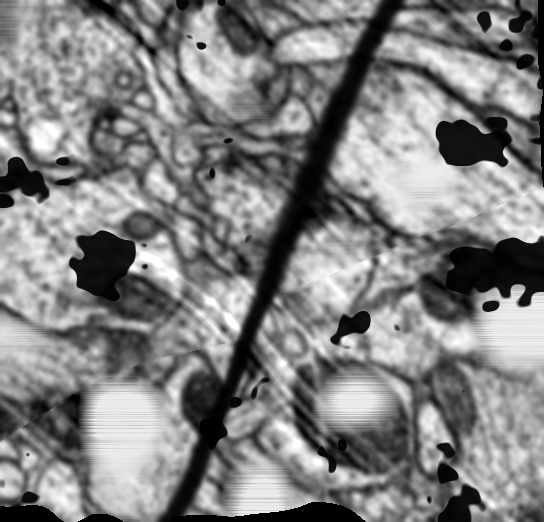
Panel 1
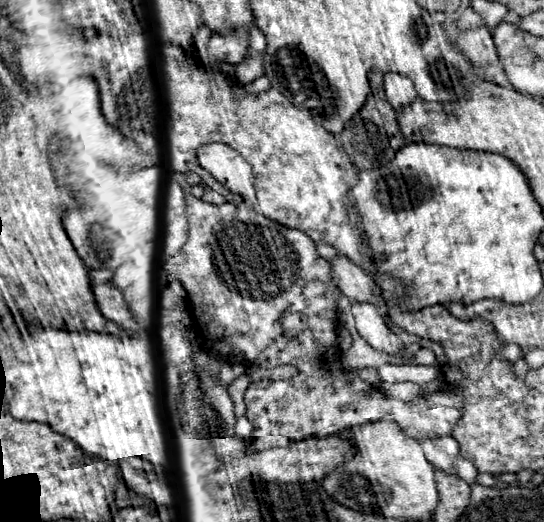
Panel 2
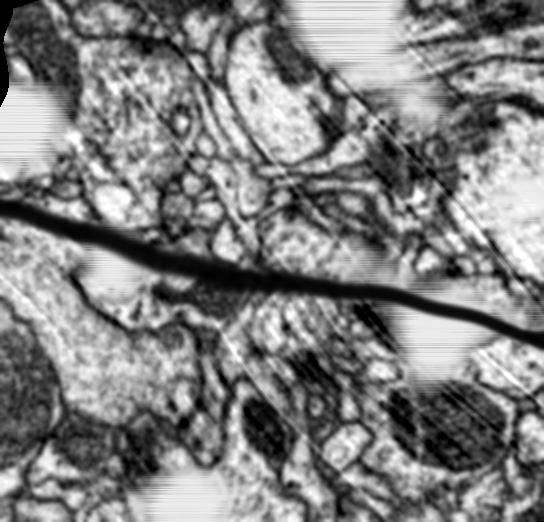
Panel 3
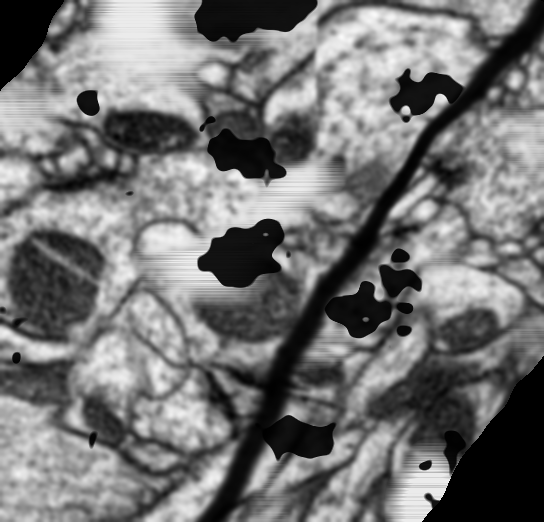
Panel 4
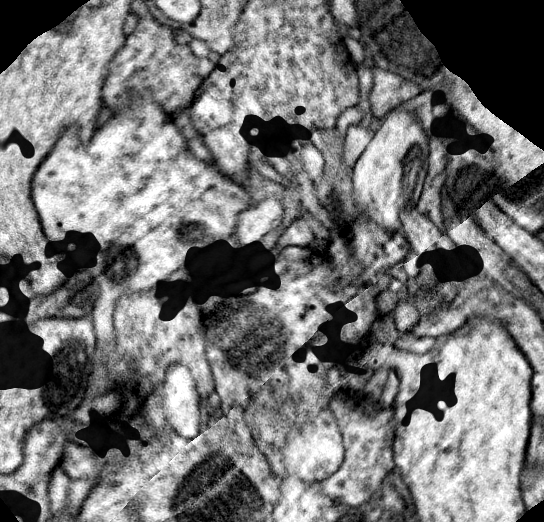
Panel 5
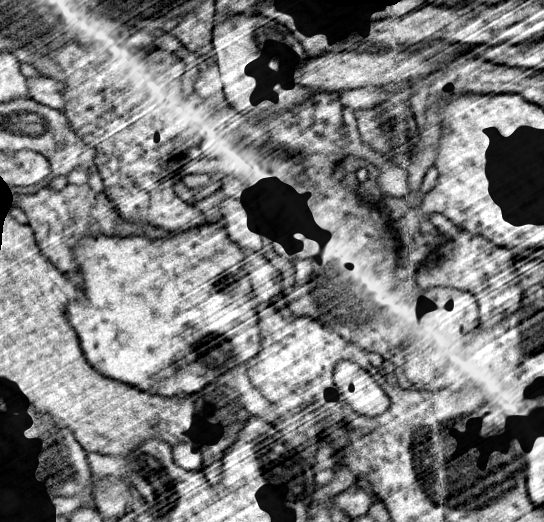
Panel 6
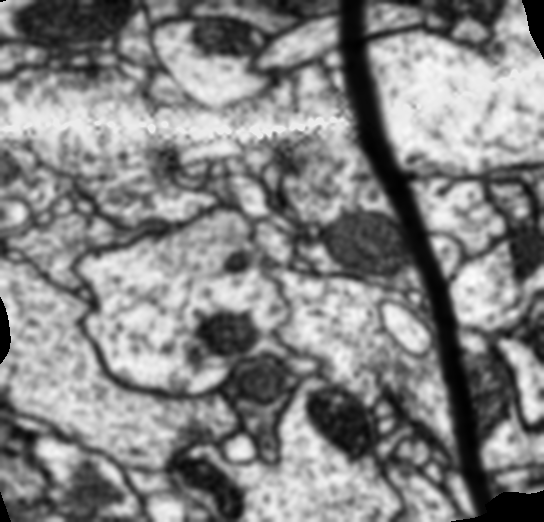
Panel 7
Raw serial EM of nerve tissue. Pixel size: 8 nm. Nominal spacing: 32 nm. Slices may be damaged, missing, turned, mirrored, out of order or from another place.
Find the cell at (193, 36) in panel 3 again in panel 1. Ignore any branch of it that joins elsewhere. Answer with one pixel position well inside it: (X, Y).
(153, 0)

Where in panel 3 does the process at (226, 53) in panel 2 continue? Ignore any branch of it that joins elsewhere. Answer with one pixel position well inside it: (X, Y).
(345, 446)

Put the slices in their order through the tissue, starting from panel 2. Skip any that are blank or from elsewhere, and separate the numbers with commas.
2, 4, 7, 6, 5, 1, 3

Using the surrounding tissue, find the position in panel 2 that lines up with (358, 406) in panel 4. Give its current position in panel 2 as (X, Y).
(233, 474)

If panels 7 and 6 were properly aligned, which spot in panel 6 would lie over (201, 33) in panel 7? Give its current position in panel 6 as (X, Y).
(258, 29)

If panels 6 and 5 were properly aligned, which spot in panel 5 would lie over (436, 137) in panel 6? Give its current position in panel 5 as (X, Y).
(456, 322)

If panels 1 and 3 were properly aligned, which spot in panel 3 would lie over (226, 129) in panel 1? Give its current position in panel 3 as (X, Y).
(286, 169)

